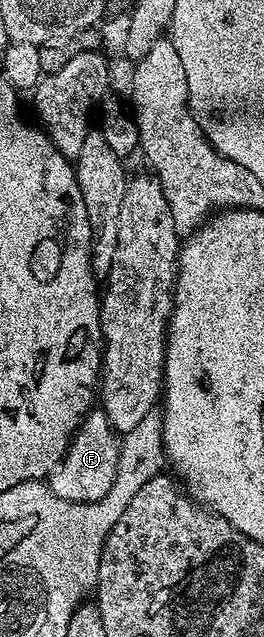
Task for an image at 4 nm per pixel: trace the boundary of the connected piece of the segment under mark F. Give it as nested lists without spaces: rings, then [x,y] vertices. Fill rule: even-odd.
[[[91,409],[74,431],[61,463],[50,472],[48,486],[56,497],[73,503],[96,503],[112,485],[118,472],[120,435],[100,409]]]

